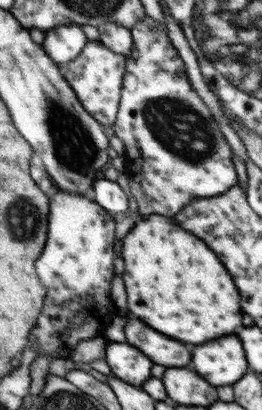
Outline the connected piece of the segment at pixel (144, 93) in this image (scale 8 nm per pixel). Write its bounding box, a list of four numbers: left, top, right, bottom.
[114,17,239,215]

